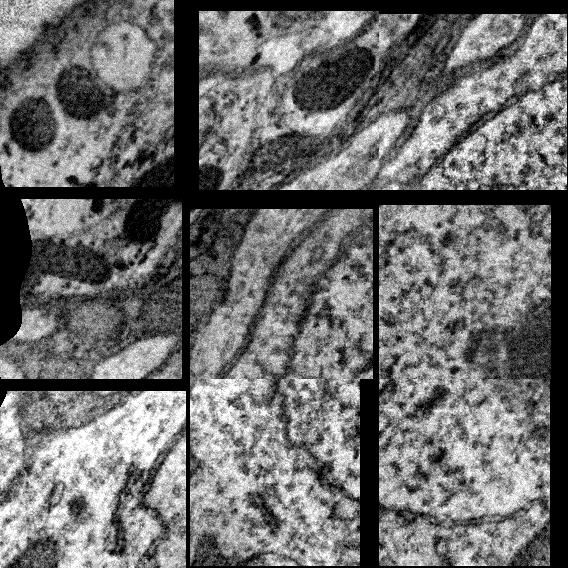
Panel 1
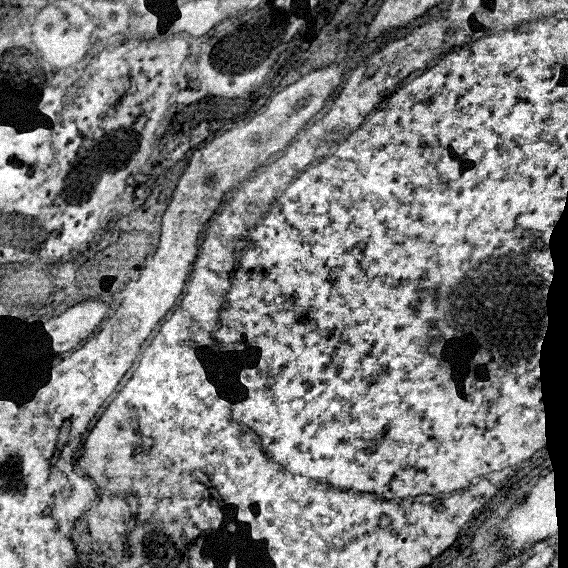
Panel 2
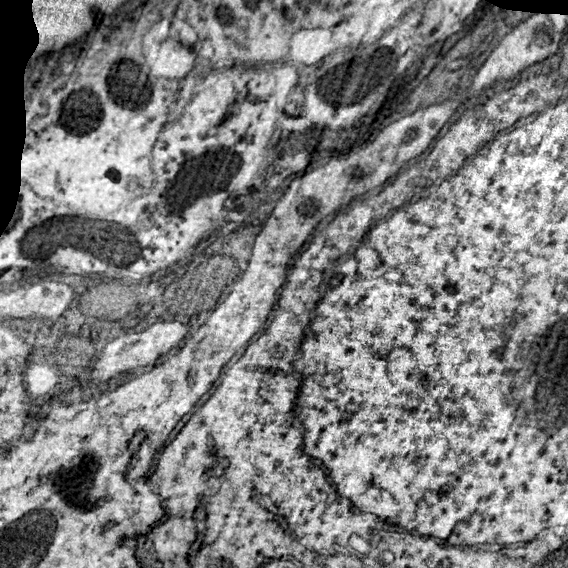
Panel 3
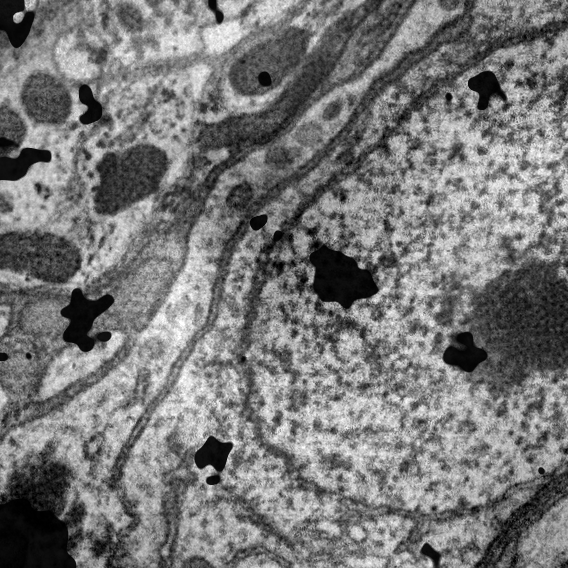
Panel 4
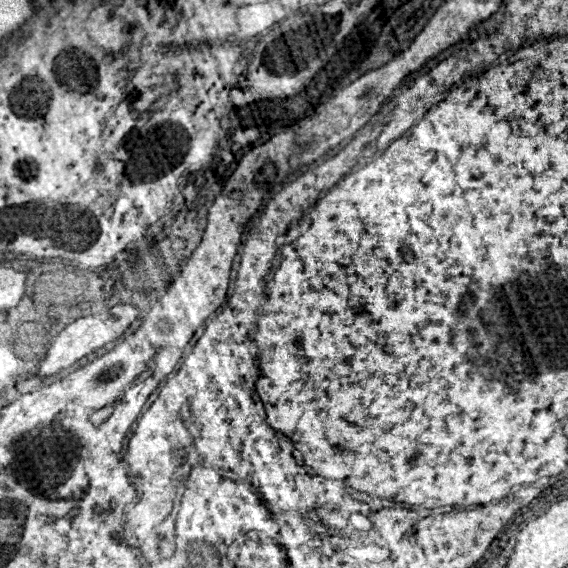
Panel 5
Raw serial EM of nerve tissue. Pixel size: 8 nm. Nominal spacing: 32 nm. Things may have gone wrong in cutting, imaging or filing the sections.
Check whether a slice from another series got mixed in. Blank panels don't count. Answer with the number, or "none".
none

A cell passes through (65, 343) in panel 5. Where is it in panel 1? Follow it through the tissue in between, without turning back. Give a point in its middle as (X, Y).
(122, 370)

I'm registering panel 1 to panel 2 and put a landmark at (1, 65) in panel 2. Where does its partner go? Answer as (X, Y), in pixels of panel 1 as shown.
(60, 87)

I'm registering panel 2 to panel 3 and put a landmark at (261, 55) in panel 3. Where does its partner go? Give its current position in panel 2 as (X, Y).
(151, 31)

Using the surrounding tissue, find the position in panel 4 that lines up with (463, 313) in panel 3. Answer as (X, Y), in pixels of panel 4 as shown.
(404, 283)

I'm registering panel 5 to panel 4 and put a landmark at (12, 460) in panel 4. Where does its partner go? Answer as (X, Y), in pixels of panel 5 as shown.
(20, 428)

